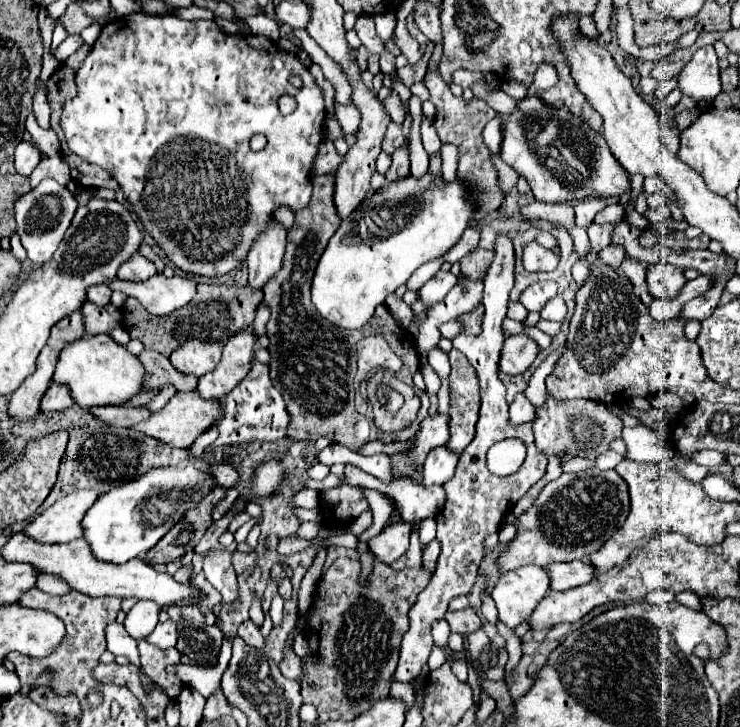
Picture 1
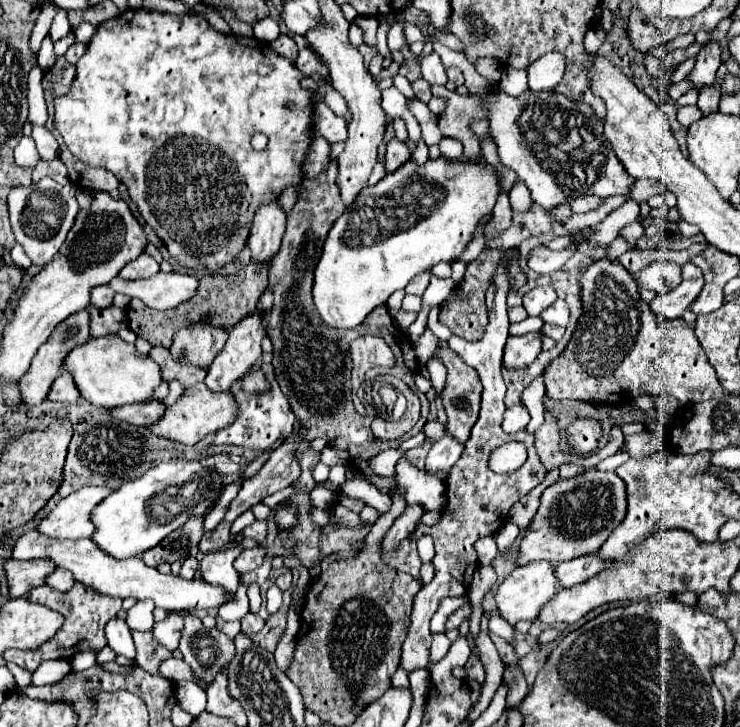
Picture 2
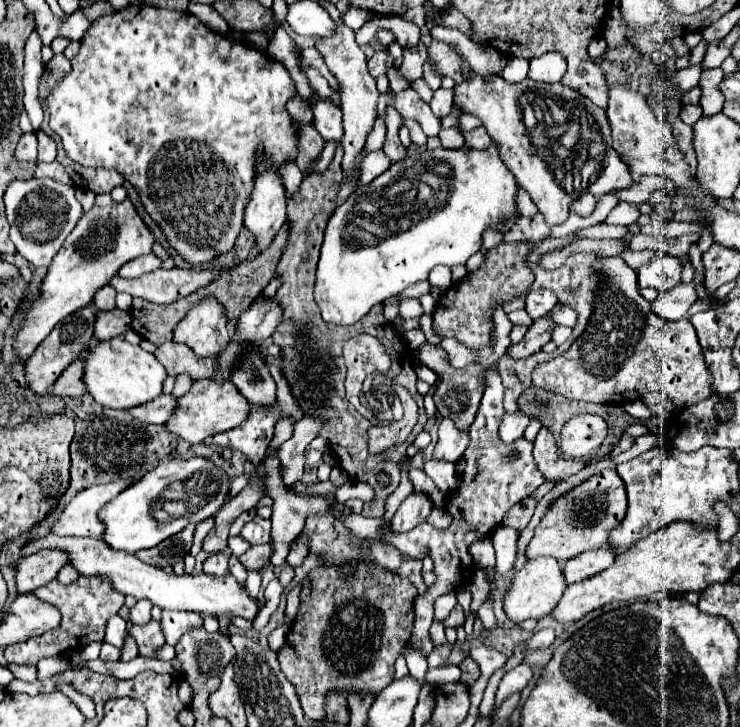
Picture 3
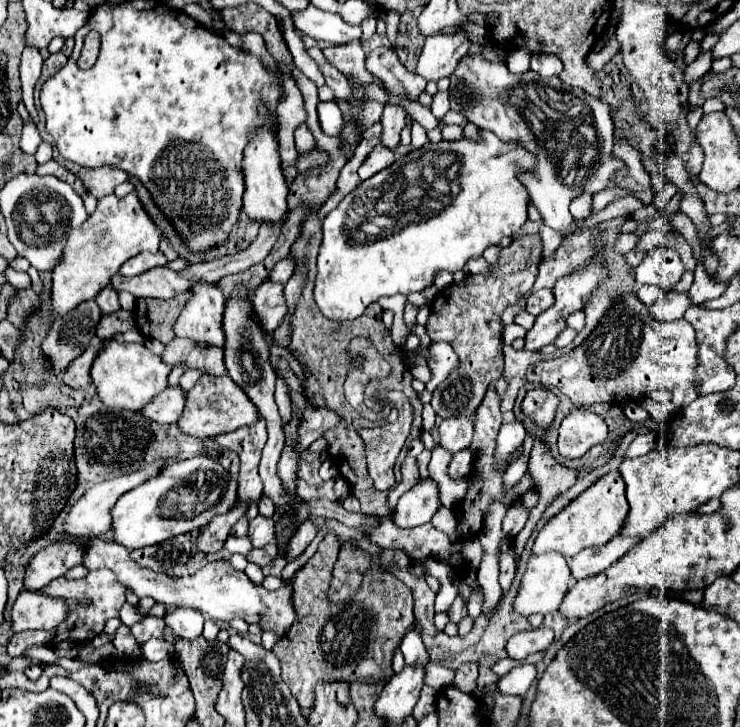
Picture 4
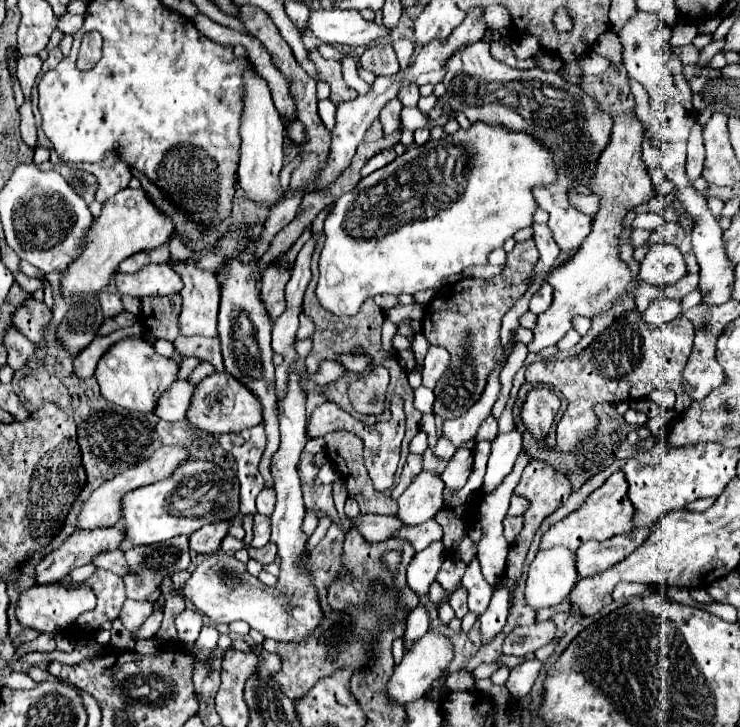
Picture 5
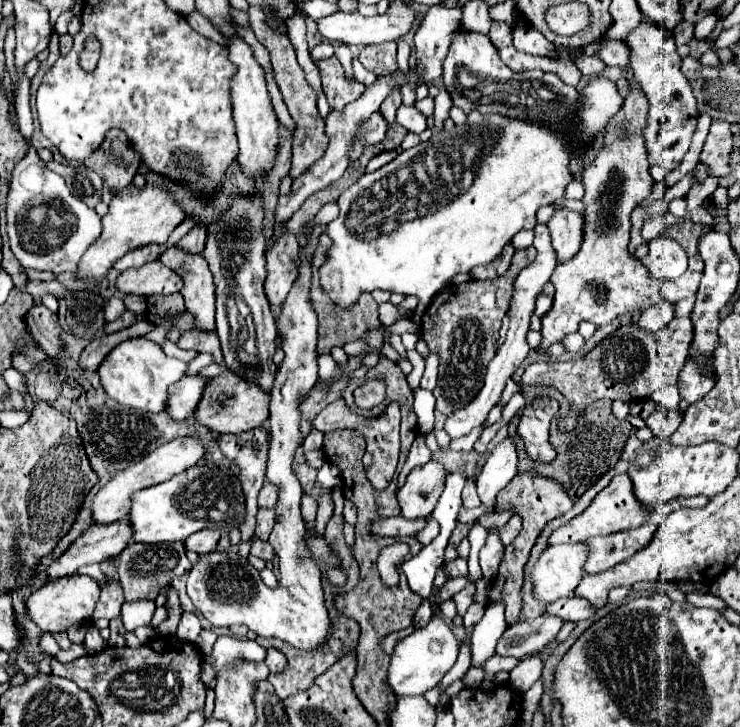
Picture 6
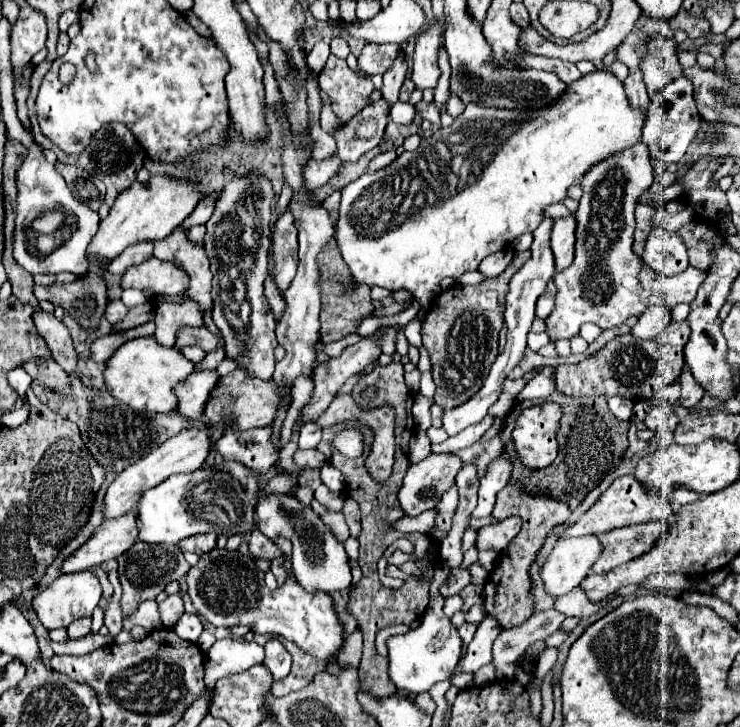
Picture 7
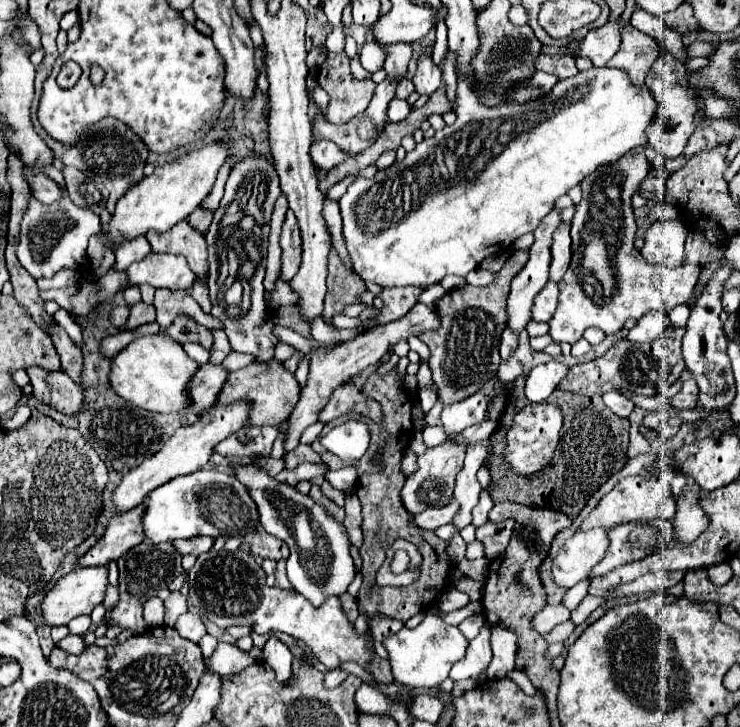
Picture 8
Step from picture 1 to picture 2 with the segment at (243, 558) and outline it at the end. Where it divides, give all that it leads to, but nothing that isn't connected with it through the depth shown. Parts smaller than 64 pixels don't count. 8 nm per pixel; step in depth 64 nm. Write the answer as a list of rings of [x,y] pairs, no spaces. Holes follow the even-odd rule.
[[[256,546],[256,548],[252,548],[252,550],[244,550],[244,552],[234,560],[234,568],[236,568],[240,574],[252,572],[252,570],[256,570],[256,568],[262,564],[262,560],[264,560],[264,548]]]

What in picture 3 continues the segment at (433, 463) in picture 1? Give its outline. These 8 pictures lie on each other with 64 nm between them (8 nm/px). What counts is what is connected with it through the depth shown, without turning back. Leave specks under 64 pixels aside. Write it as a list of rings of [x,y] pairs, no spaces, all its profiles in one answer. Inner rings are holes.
[[[444,418],[438,428],[438,442],[436,442],[432,458],[446,460],[446,462],[458,462],[466,446],[468,446],[468,432],[456,430],[452,420]]]

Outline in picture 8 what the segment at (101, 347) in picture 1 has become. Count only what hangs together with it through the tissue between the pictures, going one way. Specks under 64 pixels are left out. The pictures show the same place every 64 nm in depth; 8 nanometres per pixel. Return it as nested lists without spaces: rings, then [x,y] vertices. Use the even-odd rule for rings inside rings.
[[[166,334],[140,336],[112,358],[110,386],[126,402],[150,412],[180,412],[188,408],[186,386],[198,364]]]

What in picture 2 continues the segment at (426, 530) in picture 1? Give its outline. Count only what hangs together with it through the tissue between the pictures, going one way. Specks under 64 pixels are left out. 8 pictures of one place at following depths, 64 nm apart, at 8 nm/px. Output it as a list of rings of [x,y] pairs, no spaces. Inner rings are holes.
[[[424,535],[420,540],[418,540],[418,552],[420,552],[422,562],[430,562],[433,559],[435,549],[430,535]]]

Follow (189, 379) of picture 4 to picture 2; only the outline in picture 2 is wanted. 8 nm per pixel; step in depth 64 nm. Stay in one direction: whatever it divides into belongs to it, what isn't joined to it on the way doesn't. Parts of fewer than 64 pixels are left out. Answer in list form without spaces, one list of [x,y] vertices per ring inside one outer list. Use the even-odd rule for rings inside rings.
[[[173,380],[169,383],[169,390],[168,395],[163,399],[163,402],[167,406],[174,404],[174,402],[182,395],[185,388],[177,380]]]

